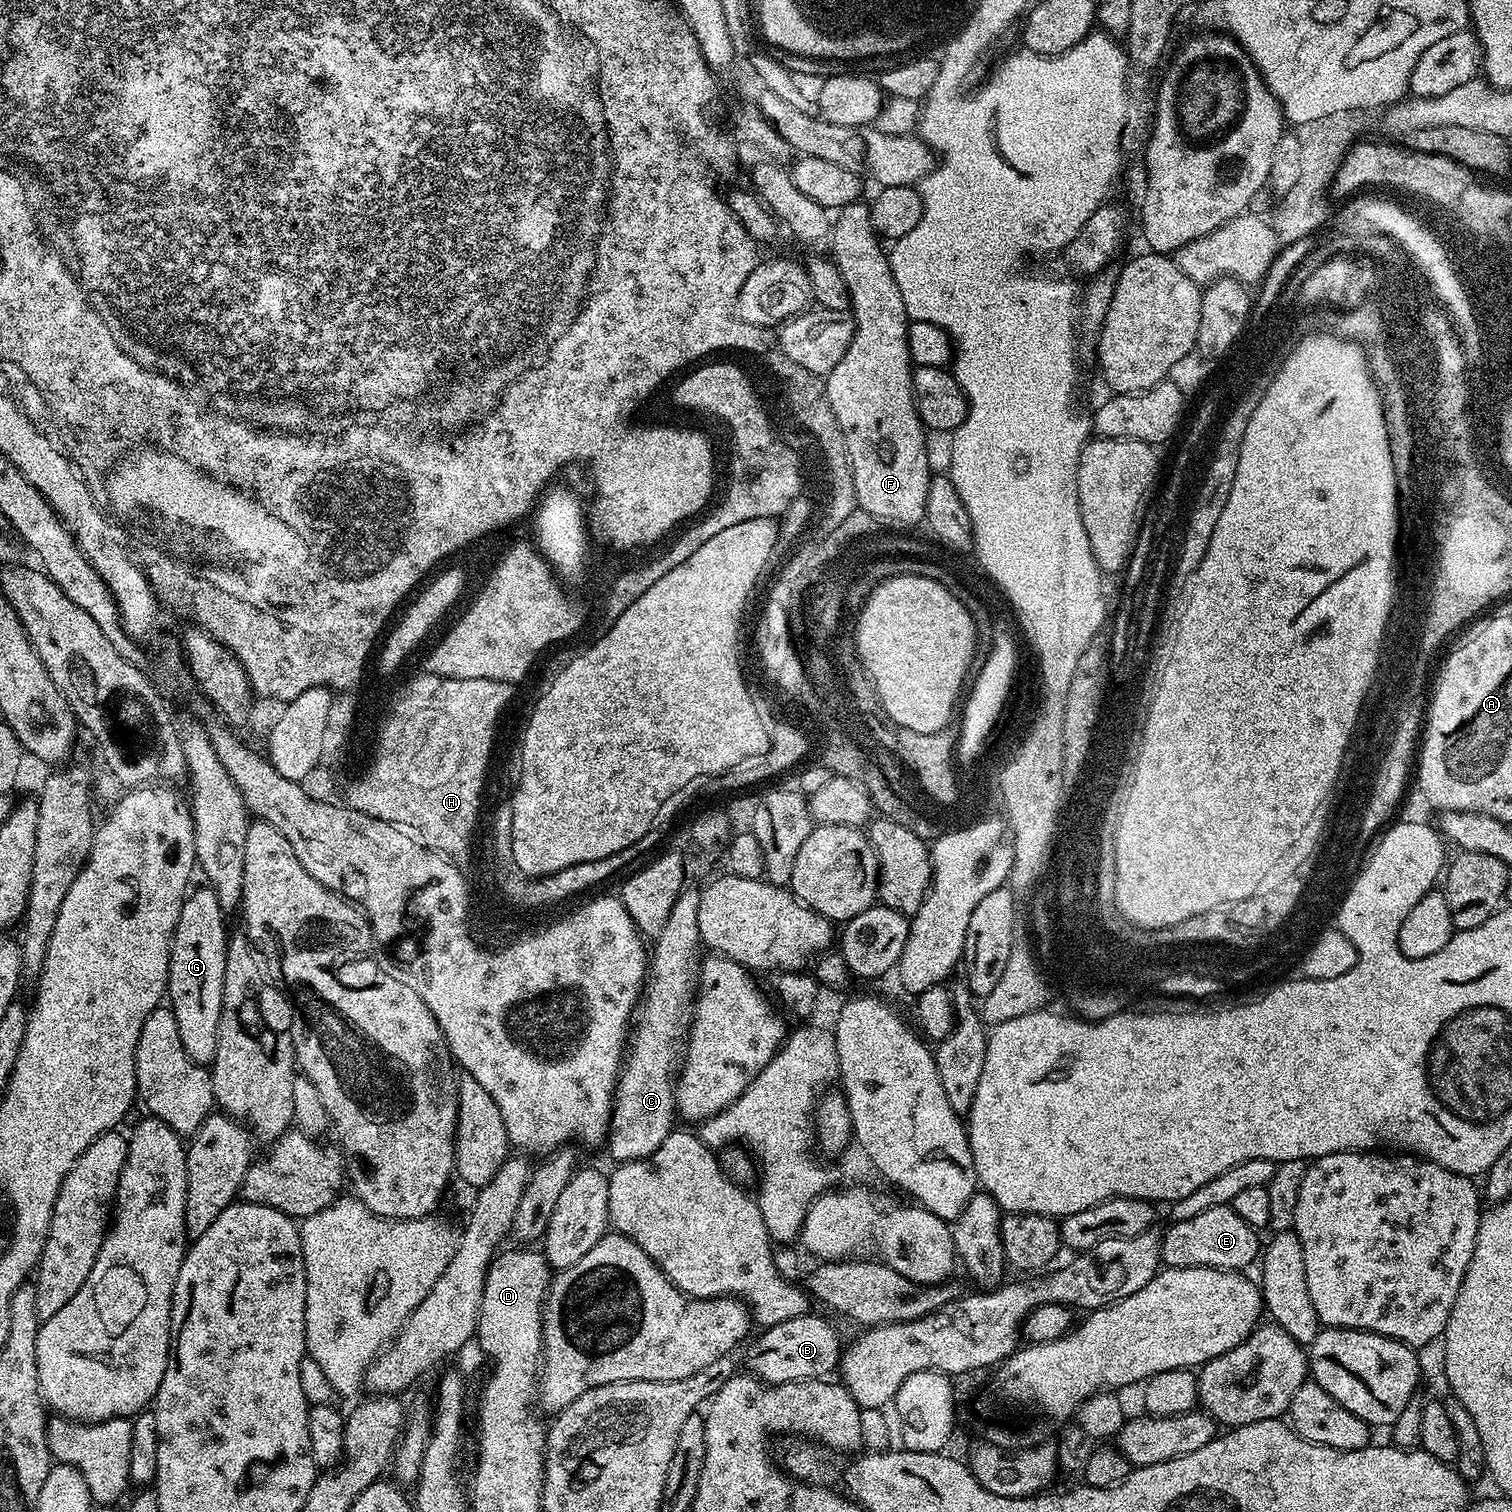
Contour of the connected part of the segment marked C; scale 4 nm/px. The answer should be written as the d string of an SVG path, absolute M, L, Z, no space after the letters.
M692 916L692 924L688 920L684 924L680 920L672 924L666 918L666 926L656 935L654 944L656 949L653 947L650 952L646 987L634 1013L612 1105L606 1149L616 1162L641 1160L654 1154L673 1132L672 1119L675 1121L678 1116L674 1077L679 1073L692 1023L698 961L702 956L698 916Z

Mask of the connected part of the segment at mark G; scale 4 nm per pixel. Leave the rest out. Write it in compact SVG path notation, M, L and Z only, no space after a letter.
M207 886L189 891L184 898L184 905L178 914L178 926L174 930L170 962L168 963L167 1003L174 1014L174 1022L178 1022L178 1038L182 1038L182 1046L186 1054L196 1064L211 1065L218 1050L218 1018L222 1014L222 977L226 974L226 950L228 949L229 929L224 929L226 913L218 906L218 898L214 890Z

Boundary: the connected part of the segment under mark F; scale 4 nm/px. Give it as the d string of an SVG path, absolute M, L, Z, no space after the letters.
M867 203L848 204L835 213L832 222L830 258L838 266L838 270L842 270L842 279L846 281L846 290L850 290L850 302L852 303L850 311L856 323L856 329L854 330L854 338L850 342L850 346L846 346L846 354L842 354L842 358L836 362L834 370L829 372L826 377L825 394L829 398L830 409L832 409L834 416L838 420L838 426L841 427L846 442L846 450L848 451L850 462L853 464L854 487L859 511L861 513L869 512L870 515L877 516L880 520L893 520L896 524L916 524L924 520L926 498L928 497L930 482L934 472L933 469L928 469L928 444L924 441L926 429L920 420L920 415L916 409L916 399L912 393L914 365L908 349L908 325L910 321L906 314L906 306L902 306L902 293L898 290L898 282L894 282L894 274L888 261L888 252L880 243L882 243L882 240L876 228L872 225L872 210Z

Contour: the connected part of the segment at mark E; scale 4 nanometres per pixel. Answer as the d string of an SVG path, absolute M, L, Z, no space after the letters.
M1214 1206L1214 1210L1202 1210L1202 1214L1194 1214L1194 1218L1186 1218L1185 1220L1177 1220L1169 1223L1168 1229L1163 1229L1162 1239L1160 1241L1160 1258L1167 1267L1170 1268L1222 1268L1225 1270L1248 1270L1248 1268L1257 1263L1258 1257L1262 1252L1261 1233L1257 1229L1252 1228L1246 1222L1242 1222L1242 1218L1238 1218L1238 1214L1234 1214L1234 1210L1230 1206Z

